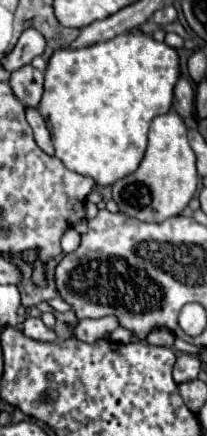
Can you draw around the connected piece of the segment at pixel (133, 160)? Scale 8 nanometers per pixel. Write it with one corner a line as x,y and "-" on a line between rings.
122,33
110,41
82,49
56,49
46,67
44,95
40,101
40,111
52,135
56,157
70,171
88,175
102,187
136,171
144,157
150,121
156,115
168,113
172,107
172,91
180,75
178,65
178,53
172,47
142,33

